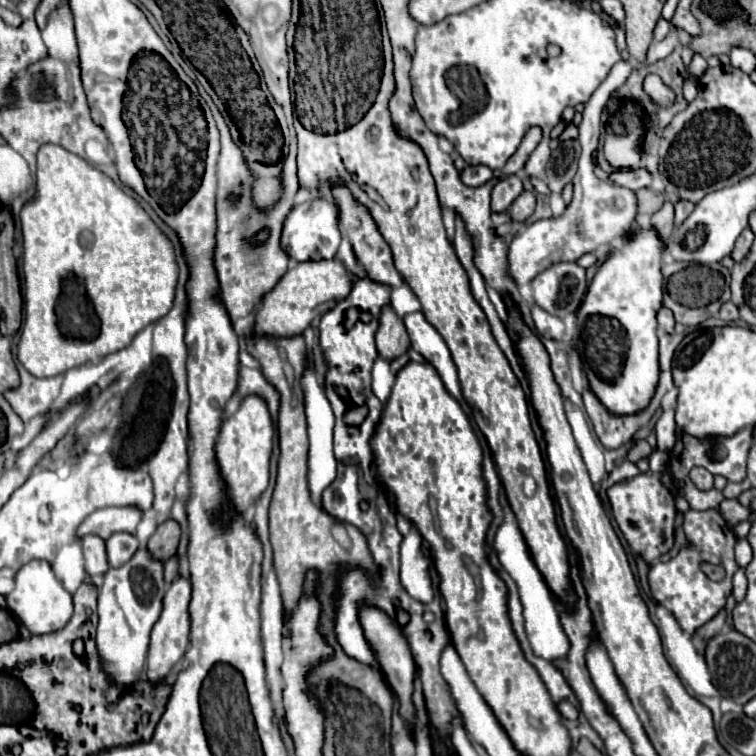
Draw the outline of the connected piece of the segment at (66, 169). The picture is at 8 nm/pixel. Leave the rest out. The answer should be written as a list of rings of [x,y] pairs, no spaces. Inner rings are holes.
[[[58,145],[40,147],[36,199],[23,206],[20,221],[26,315],[18,359],[36,377],[54,377],[74,365],[124,349],[138,331],[170,311],[178,277],[172,243],[128,193],[82,157]],[[70,275],[84,287],[84,295],[76,281],[64,283]]]

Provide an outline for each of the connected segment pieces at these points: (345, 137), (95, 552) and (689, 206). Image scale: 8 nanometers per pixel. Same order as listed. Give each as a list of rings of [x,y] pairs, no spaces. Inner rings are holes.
[[[384,31],[382,41],[384,51],[384,75],[380,83],[378,97],[370,111],[352,127],[334,135],[318,135],[306,131],[300,121],[294,121],[298,133],[298,179],[300,185],[316,189],[320,181],[332,185],[336,181],[344,181],[372,213],[382,237],[392,247],[394,263],[402,279],[416,293],[422,303],[422,311],[426,321],[436,327],[436,331],[444,337],[452,359],[458,367],[458,377],[462,385],[464,399],[472,405],[476,425],[484,433],[494,463],[498,467],[498,475],[506,489],[506,497],[510,507],[518,519],[518,527],[526,539],[530,555],[542,573],[546,585],[552,593],[556,593],[566,605],[572,605],[574,595],[568,579],[568,557],[564,539],[556,527],[554,503],[550,499],[546,469],[540,455],[540,447],[534,439],[534,431],[528,417],[528,403],[524,391],[512,373],[504,353],[496,345],[488,319],[482,307],[470,293],[468,275],[458,261],[452,243],[448,241],[440,203],[434,187],[434,179],[428,171],[428,161],[422,147],[410,139],[404,139],[394,129],[388,101],[394,95],[394,63],[392,63],[392,47]],[[352,175],[356,175],[360,185],[370,185],[380,193],[384,205],[372,203],[362,189],[352,187]],[[530,475],[536,481],[534,497],[526,497],[522,491],[524,477]]]
[[[86,535],[82,539],[82,547],[84,547],[84,561],[86,561],[86,573],[88,575],[104,575],[106,569],[110,569],[108,559],[106,559],[106,547],[104,547],[104,539],[94,537],[94,535]]]
[[[678,201],[674,207],[676,207],[674,225],[680,225],[680,223],[694,211],[694,203],[692,203],[692,201]]]

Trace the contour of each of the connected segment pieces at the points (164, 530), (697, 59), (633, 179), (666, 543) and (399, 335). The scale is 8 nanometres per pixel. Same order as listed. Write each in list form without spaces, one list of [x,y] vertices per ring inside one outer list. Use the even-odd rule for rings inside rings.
[[[168,519],[162,525],[158,525],[156,533],[148,539],[146,549],[150,551],[150,555],[154,559],[164,563],[172,555],[176,555],[178,539],[180,539],[180,525],[176,521],[172,521],[172,519]]]
[[[696,53],[688,69],[690,69],[690,75],[692,75],[694,79],[698,79],[698,77],[702,77],[702,75],[704,75],[704,71],[708,69],[708,63],[706,63],[706,59],[704,59],[702,55],[698,55],[698,53]]]
[[[626,169],[624,171],[614,171],[614,173],[610,173],[609,178],[614,183],[618,183],[622,187],[628,187],[632,191],[642,189],[642,187],[650,187],[650,183],[652,183],[652,175],[646,169],[638,169],[638,171],[626,171]]]
[[[640,473],[630,481],[616,483],[614,487],[608,489],[608,497],[612,503],[614,519],[636,555],[640,555],[646,563],[652,563],[652,559],[658,559],[660,555],[672,549],[675,541],[674,522],[677,510],[674,507],[674,497],[660,483],[658,475]]]
[[[384,305],[378,317],[376,347],[384,359],[394,359],[410,349],[410,339],[404,327],[404,321],[396,315],[392,305]]]

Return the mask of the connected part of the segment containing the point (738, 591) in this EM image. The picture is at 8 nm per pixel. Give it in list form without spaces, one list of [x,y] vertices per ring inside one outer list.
[[[738,569],[736,575],[734,575],[734,598],[736,601],[742,601],[744,599],[744,593],[746,593],[746,575],[744,575],[744,569]]]

